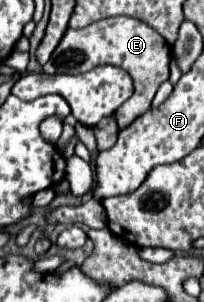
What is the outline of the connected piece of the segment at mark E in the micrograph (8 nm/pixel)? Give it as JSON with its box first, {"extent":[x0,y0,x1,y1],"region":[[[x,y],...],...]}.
{"extent":[43,17,171,129],"region":[[[109,17],[91,23],[89,27],[83,29],[69,29],[61,43],[57,45],[57,49],[53,51],[51,59],[43,65],[43,71],[77,75],[87,73],[99,65],[115,65],[125,69],[135,83],[135,93],[123,103],[123,107],[119,107],[119,111],[115,111],[117,125],[119,129],[123,129],[151,107],[151,101],[159,85],[169,79],[169,59],[171,59],[169,43],[147,23],[133,17]]]}

